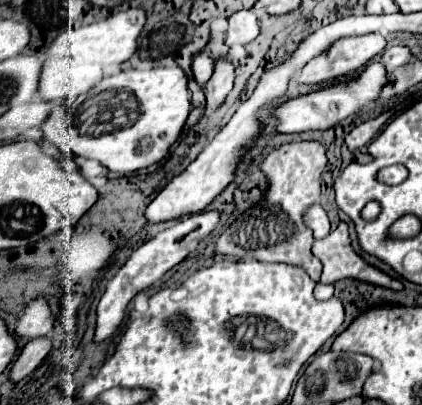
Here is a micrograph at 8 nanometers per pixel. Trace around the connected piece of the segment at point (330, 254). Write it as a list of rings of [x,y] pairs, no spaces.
[[[339,222],[339,226],[327,238],[317,240],[313,244],[313,254],[323,262],[321,282],[325,284],[335,284],[339,280],[351,278],[389,290],[403,290],[403,284],[399,280],[393,280],[377,268],[369,266],[351,248],[348,225],[345,222]]]

